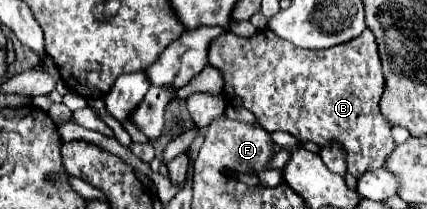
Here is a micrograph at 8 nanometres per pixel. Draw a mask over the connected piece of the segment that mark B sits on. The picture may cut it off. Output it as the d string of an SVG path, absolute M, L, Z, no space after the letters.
M268 28L256 32L252 38L240 38L228 30L210 44L208 56L210 64L224 76L226 98L236 98L270 132L284 130L296 136L300 142L314 142L318 146L328 146L334 142L344 146L348 170L356 178L368 170L382 168L386 156L396 148L390 134L390 124L386 124L378 108L380 96L384 92L384 76L380 68L378 46L374 34L368 28L358 38L328 50L302 50L278 38Z

